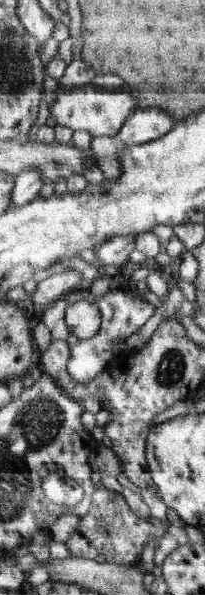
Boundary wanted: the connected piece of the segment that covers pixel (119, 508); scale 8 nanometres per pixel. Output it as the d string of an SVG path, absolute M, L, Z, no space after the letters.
M101 487L95 492L90 512L80 519L76 532L72 533L72 537L63 549L65 554L84 559L94 560L103 555L107 563L116 563L128 569L128 567L140 566L146 543L152 540L159 541L165 533L175 532L172 530L160 519L150 516L146 520L140 517L126 505L121 493Z

